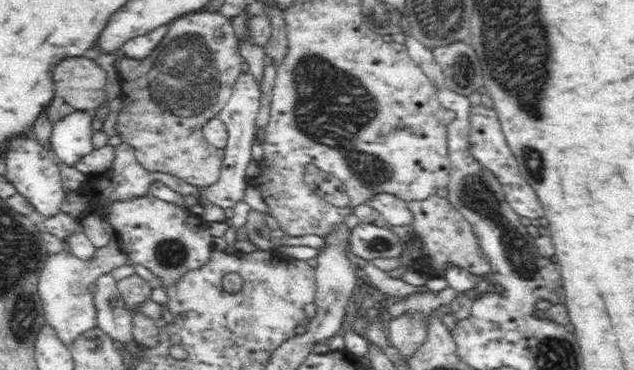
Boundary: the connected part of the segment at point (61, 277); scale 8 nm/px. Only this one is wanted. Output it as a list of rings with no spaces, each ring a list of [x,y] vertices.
[[[116,242],[109,243],[108,246],[102,248],[96,247],[95,254],[89,260],[80,259],[72,255],[67,249],[50,254],[45,259],[45,264],[39,271],[37,290],[38,294],[40,294],[40,300],[42,300],[45,322],[52,326],[62,343],[69,347],[81,333],[97,327],[96,310],[93,302],[93,293],[90,292],[90,285],[94,284],[95,279],[100,277],[100,275],[110,274],[112,269],[116,269],[116,267],[121,265],[128,265],[129,260],[127,254],[119,248]]]

